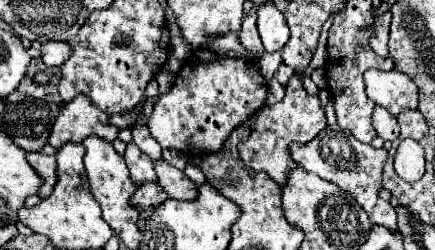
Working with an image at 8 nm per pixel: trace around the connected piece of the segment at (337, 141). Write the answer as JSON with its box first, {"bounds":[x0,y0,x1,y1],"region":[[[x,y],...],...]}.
{"bounds":[291,125,399,231],"region":[[[329,125],[329,133],[315,137],[307,145],[291,145],[291,155],[293,159],[309,173],[315,173],[317,177],[331,181],[339,185],[343,191],[347,191],[369,215],[371,223],[387,227],[389,231],[399,231],[397,227],[397,213],[389,205],[389,201],[383,201],[379,197],[381,189],[381,171],[387,161],[387,151],[385,149],[375,149],[371,145],[359,143],[349,135],[349,131],[341,129],[339,125]]]}

